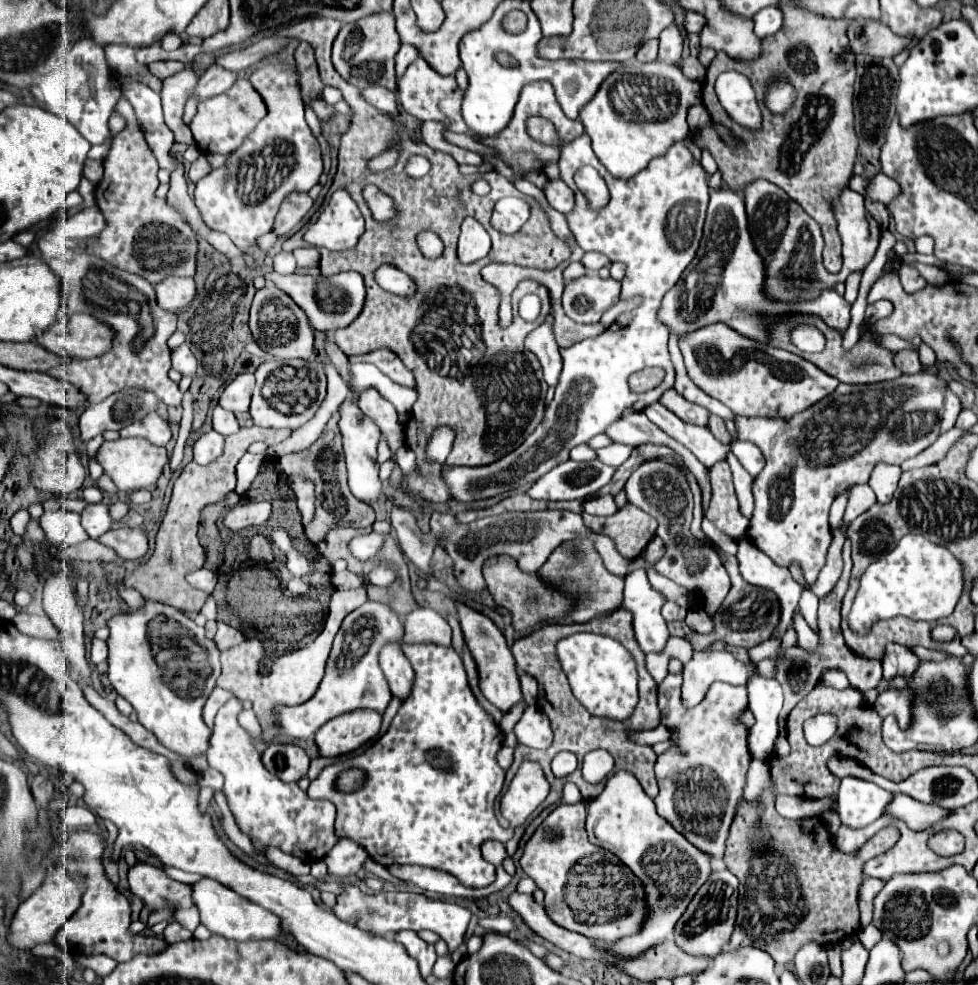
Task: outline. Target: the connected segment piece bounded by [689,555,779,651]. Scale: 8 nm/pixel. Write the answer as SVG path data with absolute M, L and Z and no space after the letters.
M727 555L729 559L723 561L725 569L729 571L731 575L731 591L723 603L723 607L717 611L717 615L713 617L713 623L715 623L715 633L713 635L699 635L699 633L693 633L689 637L691 645L695 647L695 651L701 651L703 647L711 645L713 641L723 641L727 645L737 645L737 647L743 647L743 649L751 649L759 643L763 643L765 639L769 639L773 635L773 631L777 629L779 625L779 599L773 591L769 589L763 589L763 587L755 587L755 585L749 585L741 573L739 573L739 563L733 555Z

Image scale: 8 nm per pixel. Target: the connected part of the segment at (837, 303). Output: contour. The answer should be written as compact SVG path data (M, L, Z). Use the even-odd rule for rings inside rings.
M835 289L821 291L819 297L813 299L813 301L797 301L797 303L785 301L785 303L787 303L787 311L819 315L829 327L845 331L847 325L849 325L849 309L851 309L851 305Z

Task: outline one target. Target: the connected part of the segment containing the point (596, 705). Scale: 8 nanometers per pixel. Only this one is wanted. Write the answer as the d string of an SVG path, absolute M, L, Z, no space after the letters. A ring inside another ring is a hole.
M579 633L557 643L557 657L571 683L573 695L595 717L625 721L637 707L637 671L633 657L611 637Z

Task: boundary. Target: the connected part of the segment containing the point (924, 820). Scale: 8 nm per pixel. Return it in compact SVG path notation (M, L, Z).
M901 793L895 795L895 799L889 805L889 811L887 813L893 815L893 817L903 819L911 829L917 829L917 831L929 829L935 823L939 823L941 819L949 817L949 811L947 809L941 809L937 805L919 803L919 801L911 799L907 795L901 795Z

